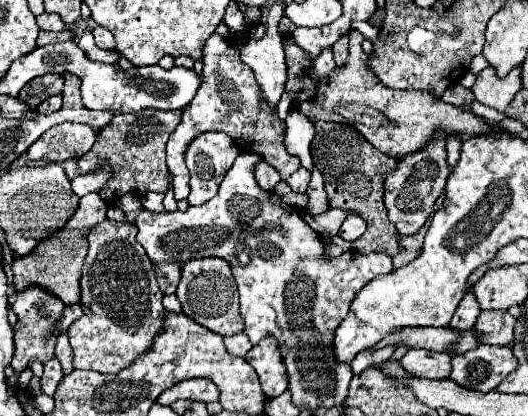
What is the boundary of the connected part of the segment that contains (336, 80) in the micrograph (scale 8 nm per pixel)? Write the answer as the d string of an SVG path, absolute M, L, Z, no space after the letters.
M350 30L350 54L344 66L336 68L332 76L322 82L316 80L316 74L312 68L304 68L304 52L296 48L296 44L290 44L290 34L284 34L284 50L286 50L286 62L288 62L288 82L286 90L298 90L298 98L292 106L302 110L306 116L310 116L312 122L316 120L328 120L328 122L340 122L350 124L356 128L372 146L376 146L380 152L400 160L406 154L414 154L422 150L432 138L436 136L436 130L442 130L446 138L450 136L484 136L490 132L500 130L498 126L492 126L484 122L484 118L464 110L456 108L452 104L442 102L432 92L426 90L390 90L384 86L374 70L368 66L368 54L362 50L364 36L358 30Z

